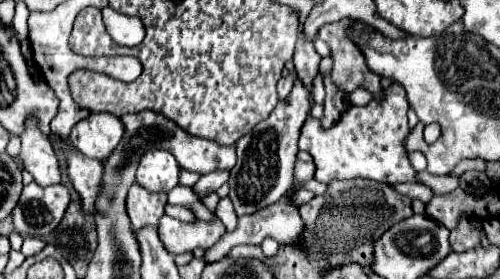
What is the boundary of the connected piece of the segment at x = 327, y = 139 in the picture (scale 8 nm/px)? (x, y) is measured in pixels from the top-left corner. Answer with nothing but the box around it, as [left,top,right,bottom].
[299,83,415,185]

